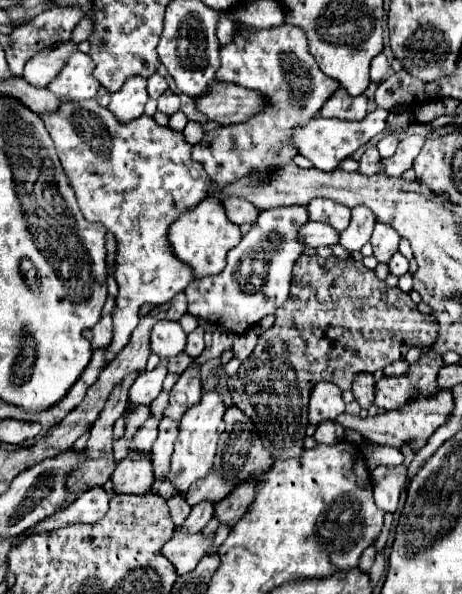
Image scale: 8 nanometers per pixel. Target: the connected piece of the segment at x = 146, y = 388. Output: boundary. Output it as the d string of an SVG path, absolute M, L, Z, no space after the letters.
M160 361L154 367L154 371L140 373L140 377L130 387L130 401L134 405L150 405L162 391L166 373L168 373L168 361Z

